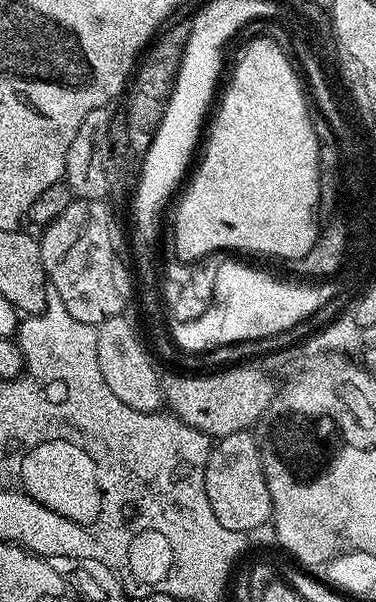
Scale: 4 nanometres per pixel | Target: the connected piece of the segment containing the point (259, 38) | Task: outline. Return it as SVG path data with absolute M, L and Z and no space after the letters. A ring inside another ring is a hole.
M257 35L244 48L244 53L240 56L240 61L236 64L236 69L232 72L232 81L228 84L228 89L224 92L224 97L219 97L220 109L216 112L216 121L211 124L206 132L208 145L204 148L204 157L200 160L200 169L196 172L196 177L192 180L192 185L188 189L183 189L184 197L180 200L180 205L176 208L176 252L175 259L181 262L191 262L190 260L200 260L203 256L208 256L211 252L220 252L223 248L237 248L240 252L257 252L260 256L277 256L280 260L303 261L308 252L316 244L318 235L318 209L320 207L320 162L321 137L317 134L317 125L312 124L309 112L310 104L306 98L306 88L301 77L296 77L297 69L290 59L289 53L277 44L275 39L267 35Z

